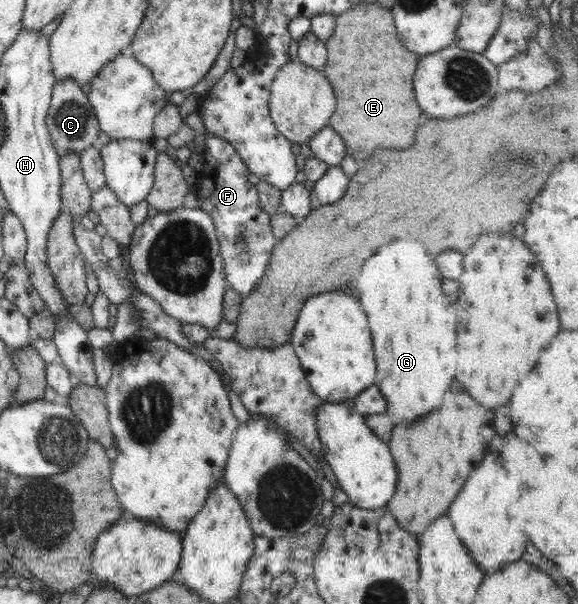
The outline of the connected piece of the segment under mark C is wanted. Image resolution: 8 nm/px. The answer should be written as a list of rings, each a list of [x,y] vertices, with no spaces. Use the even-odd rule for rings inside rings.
[[[73,79],[55,82],[45,124],[60,158],[65,157],[67,153],[79,154],[83,150],[98,144],[100,128],[97,117],[90,105],[88,94],[83,93]]]

